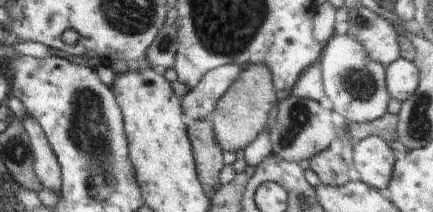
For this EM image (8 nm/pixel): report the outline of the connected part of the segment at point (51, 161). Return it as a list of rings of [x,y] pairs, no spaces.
[[[28,116],[22,121],[31,142],[36,178],[43,188],[46,187],[58,195],[63,188],[63,178],[57,155],[54,154],[53,147],[50,146],[49,139],[37,119]]]

